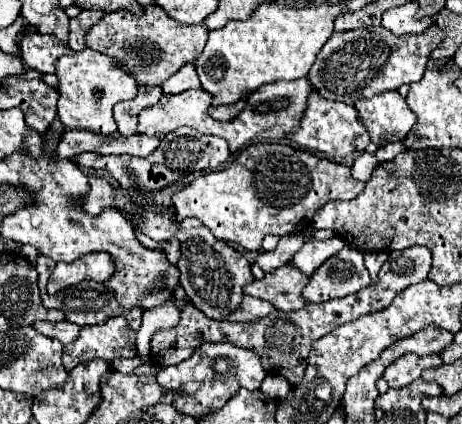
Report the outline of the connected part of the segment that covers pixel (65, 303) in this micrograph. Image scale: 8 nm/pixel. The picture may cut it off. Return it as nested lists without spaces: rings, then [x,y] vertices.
[[[39,255],[36,259],[35,268],[38,271],[38,287],[41,294],[42,305],[46,309],[60,309],[64,311],[66,315],[66,321],[70,323],[76,323],[76,325],[96,325],[96,323],[104,323],[106,319],[110,317],[118,317],[124,313],[124,307],[118,305],[114,293],[104,285],[104,283],[96,283],[96,281],[82,281],[74,287],[68,287],[68,289],[62,289],[60,293],[56,295],[48,295],[46,286],[52,271],[56,266],[56,262],[51,259]]]

